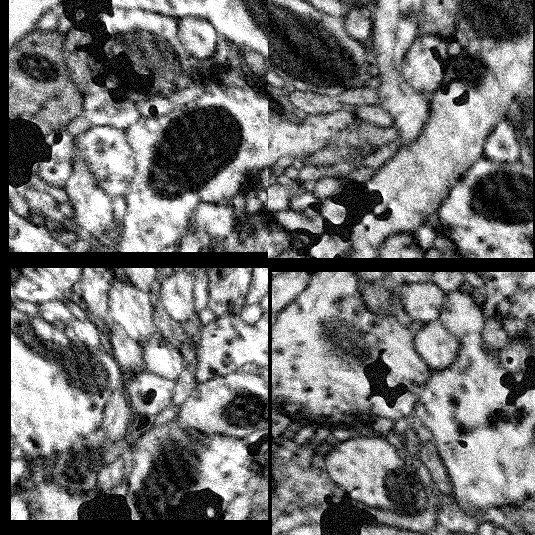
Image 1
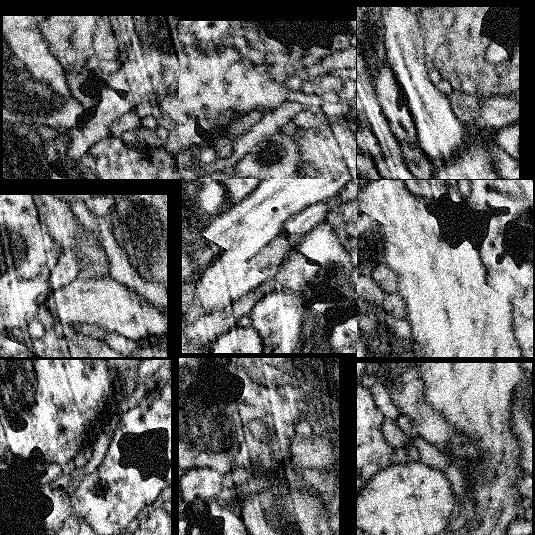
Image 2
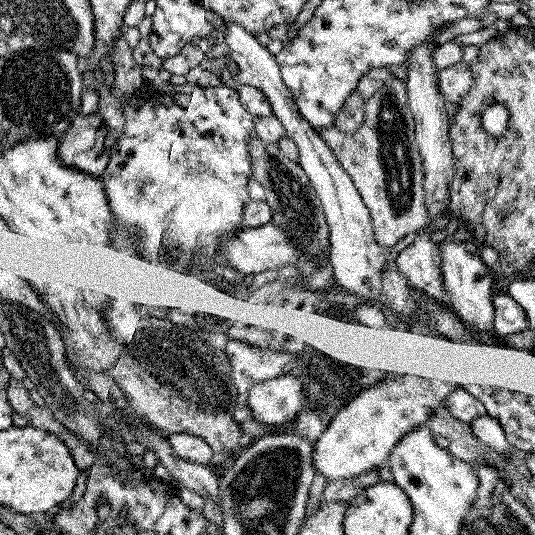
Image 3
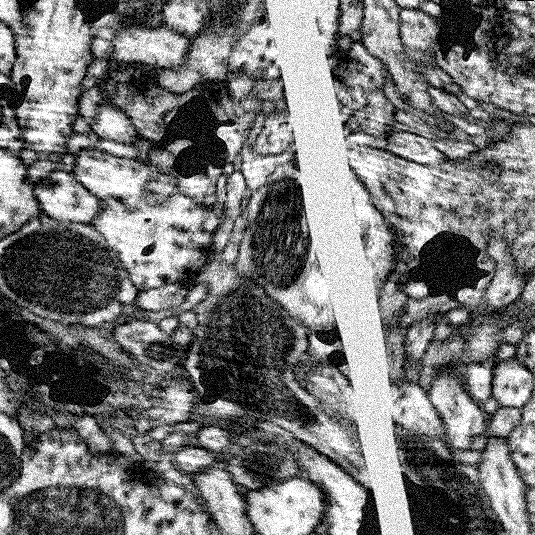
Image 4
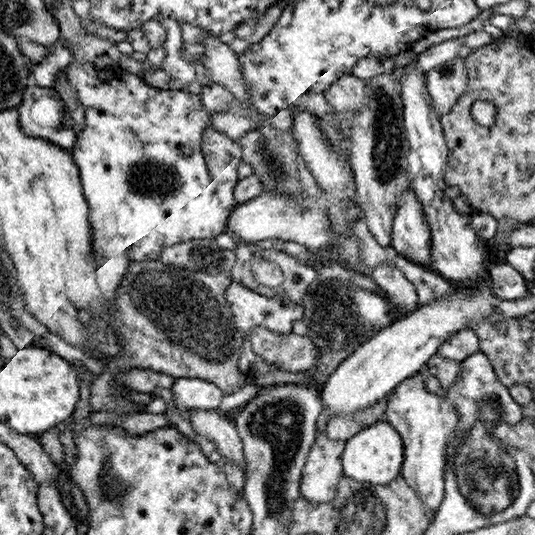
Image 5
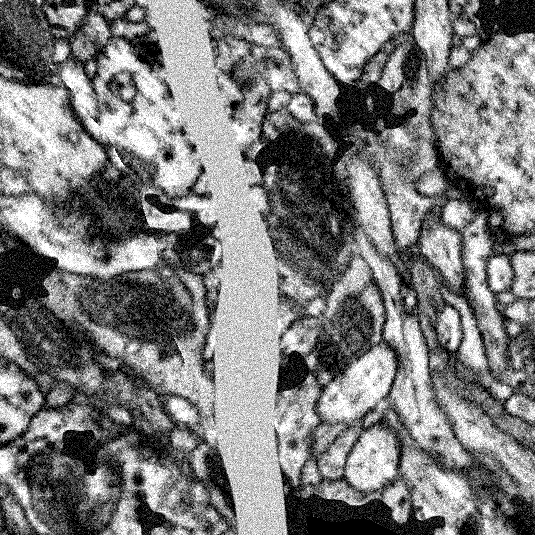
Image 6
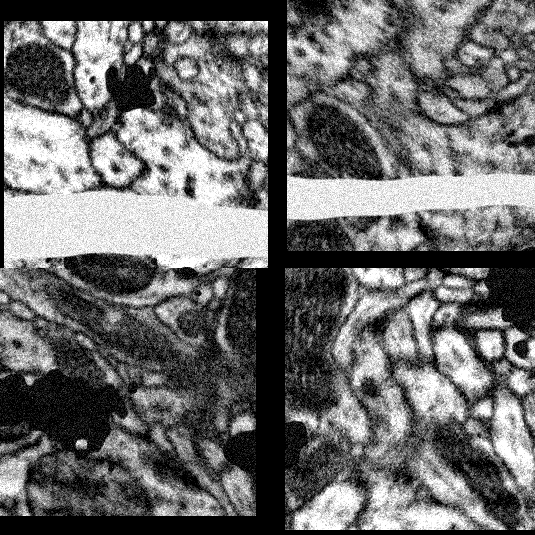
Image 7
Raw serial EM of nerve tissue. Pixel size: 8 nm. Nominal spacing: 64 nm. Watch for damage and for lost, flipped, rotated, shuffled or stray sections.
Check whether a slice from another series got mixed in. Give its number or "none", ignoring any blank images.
1

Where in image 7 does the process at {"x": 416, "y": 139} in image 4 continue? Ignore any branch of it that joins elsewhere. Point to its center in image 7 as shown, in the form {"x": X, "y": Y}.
{"x": 437, "y": 109}

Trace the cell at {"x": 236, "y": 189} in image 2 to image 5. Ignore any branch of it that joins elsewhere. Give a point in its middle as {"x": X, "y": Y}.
{"x": 402, "y": 293}

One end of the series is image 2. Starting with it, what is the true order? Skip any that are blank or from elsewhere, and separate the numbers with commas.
2, 5, 3, 6, 7, 4

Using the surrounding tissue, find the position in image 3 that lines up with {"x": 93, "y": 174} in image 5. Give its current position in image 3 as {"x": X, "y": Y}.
{"x": 126, "y": 197}

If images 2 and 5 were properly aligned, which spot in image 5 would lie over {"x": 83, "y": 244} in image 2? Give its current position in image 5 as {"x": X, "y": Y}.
{"x": 274, "y": 156}

